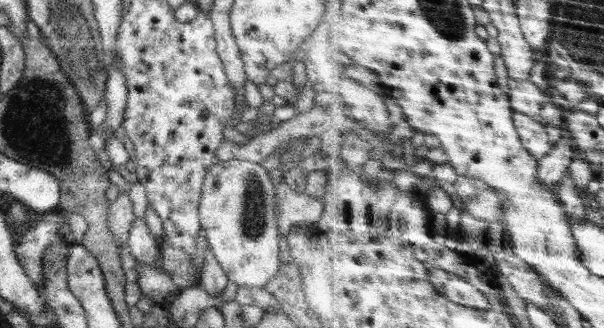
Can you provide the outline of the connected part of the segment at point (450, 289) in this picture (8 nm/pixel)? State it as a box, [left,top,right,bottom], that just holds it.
[435,269,491,309]

